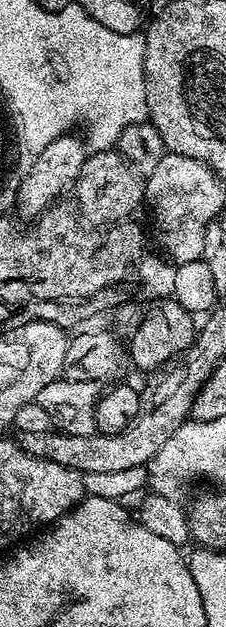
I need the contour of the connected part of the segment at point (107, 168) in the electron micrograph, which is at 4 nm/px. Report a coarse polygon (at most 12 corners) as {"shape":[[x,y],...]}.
{"shape":[[92,151],[76,179],[78,215],[115,225],[144,203],[119,151]]}

